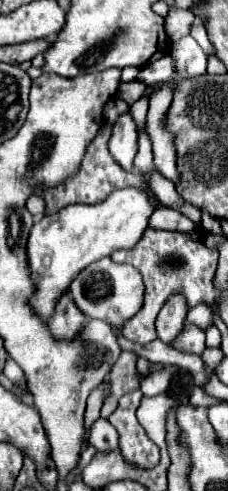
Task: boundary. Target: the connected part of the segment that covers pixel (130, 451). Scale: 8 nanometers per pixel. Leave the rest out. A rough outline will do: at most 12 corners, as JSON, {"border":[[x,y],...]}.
{"border":[[141,390],[121,398],[109,422],[123,456],[139,468],[159,464],[157,444],[137,422]]}

